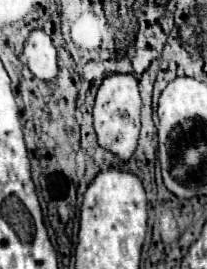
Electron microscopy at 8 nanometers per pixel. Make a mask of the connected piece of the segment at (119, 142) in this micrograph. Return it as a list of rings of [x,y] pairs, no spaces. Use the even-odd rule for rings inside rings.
[[[113,74],[105,78],[97,92],[95,108],[93,108],[93,128],[97,134],[97,142],[101,148],[113,152],[121,160],[129,160],[137,150],[137,138],[139,138],[139,110],[141,110],[141,98],[137,80],[133,74]]]

